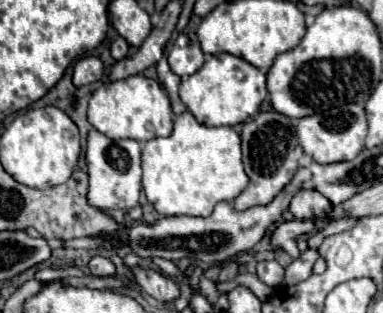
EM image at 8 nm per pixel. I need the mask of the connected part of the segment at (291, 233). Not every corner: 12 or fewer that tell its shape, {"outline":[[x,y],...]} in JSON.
{"outline":[[314,221],[278,223],[272,243],[300,257],[296,237],[312,233]]}

